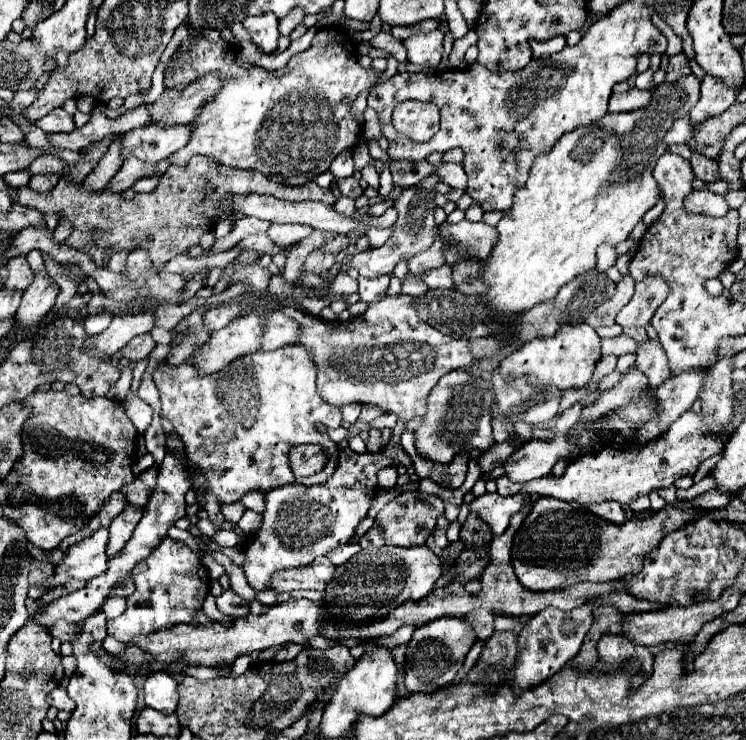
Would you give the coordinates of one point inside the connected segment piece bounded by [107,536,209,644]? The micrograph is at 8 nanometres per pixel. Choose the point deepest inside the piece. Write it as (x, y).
(157, 603)

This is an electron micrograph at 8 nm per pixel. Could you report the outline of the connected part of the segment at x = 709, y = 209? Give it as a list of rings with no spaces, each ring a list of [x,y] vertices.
[[[693,190],[685,200],[685,210],[701,212],[707,216],[725,216],[729,212],[729,204],[721,194],[713,194],[709,190]]]

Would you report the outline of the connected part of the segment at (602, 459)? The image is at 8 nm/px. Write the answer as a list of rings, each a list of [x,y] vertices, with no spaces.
[[[693,408],[685,410],[671,428],[657,440],[645,442],[643,446],[635,446],[629,450],[613,450],[603,448],[603,452],[597,454],[583,454],[575,460],[571,460],[565,468],[565,472],[557,476],[543,476],[537,480],[531,480],[529,484],[515,484],[507,476],[497,478],[497,492],[501,496],[525,492],[525,494],[537,494],[537,496],[551,496],[563,502],[577,502],[579,506],[589,506],[601,500],[617,500],[621,504],[631,504],[641,494],[649,494],[651,490],[669,488],[677,478],[681,476],[693,476],[699,468],[699,464],[719,452],[723,452],[725,442],[729,440],[727,430],[711,430],[703,432],[703,412],[695,412]]]

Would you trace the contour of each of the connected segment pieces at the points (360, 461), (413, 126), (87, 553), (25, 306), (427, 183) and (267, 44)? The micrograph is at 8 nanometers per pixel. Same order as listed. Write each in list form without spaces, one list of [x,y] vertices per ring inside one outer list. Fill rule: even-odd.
[[[389,442],[377,454],[355,454],[349,448],[339,452],[339,464],[325,484],[303,486],[285,484],[265,494],[265,510],[261,528],[249,536],[245,544],[243,572],[251,588],[257,592],[271,588],[271,576],[279,570],[309,566],[317,556],[327,556],[333,548],[347,544],[355,534],[357,524],[367,516],[373,496],[377,494],[377,472],[387,466],[409,466],[411,458],[399,442]],[[251,552],[265,552],[265,556],[251,556]],[[261,558],[261,562],[251,562]]]
[[[405,100],[393,110],[393,126],[411,140],[425,142],[439,128],[439,108],[429,102]]]
[[[99,528],[89,540],[81,540],[79,544],[67,548],[67,556],[59,568],[55,568],[53,576],[45,582],[49,590],[55,586],[65,584],[69,578],[77,580],[91,580],[107,570],[107,542],[109,542],[109,530]]]
[[[37,272],[31,286],[23,292],[21,306],[15,314],[17,324],[31,326],[41,322],[45,314],[53,308],[57,296],[59,296],[57,284],[47,276],[47,272]]]
[[[429,174],[427,178],[423,178],[419,182],[419,186],[415,188],[409,188],[409,190],[403,190],[401,196],[395,200],[395,208],[399,212],[399,218],[395,222],[395,232],[393,236],[381,246],[381,248],[375,248],[375,250],[367,250],[367,252],[357,252],[353,258],[351,258],[351,266],[359,270],[361,276],[365,278],[377,278],[377,276],[383,276],[383,274],[391,274],[395,264],[401,262],[401,260],[409,260],[413,254],[429,248],[433,244],[433,240],[437,238],[437,226],[435,226],[435,220],[433,220],[433,212],[437,208],[435,204],[435,186],[441,182],[441,178],[437,174]],[[427,190],[431,194],[431,200],[425,204],[425,196],[419,194]]]
[[[271,12],[261,14],[261,16],[251,16],[243,20],[243,26],[249,30],[251,40],[261,46],[265,52],[273,52],[277,48],[277,38],[279,38],[279,20]]]

